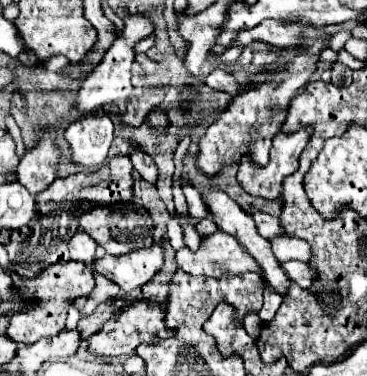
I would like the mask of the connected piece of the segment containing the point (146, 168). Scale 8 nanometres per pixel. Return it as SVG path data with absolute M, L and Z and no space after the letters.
M132 143L132 149L130 149L130 159L132 159L134 169L142 175L142 179L146 179L150 183L158 181L158 169L156 169L152 157L146 151L142 151L138 145L134 145L134 143Z

